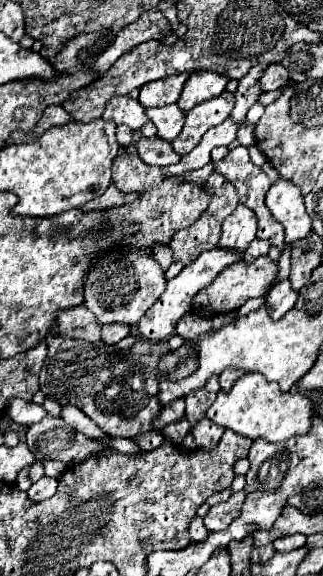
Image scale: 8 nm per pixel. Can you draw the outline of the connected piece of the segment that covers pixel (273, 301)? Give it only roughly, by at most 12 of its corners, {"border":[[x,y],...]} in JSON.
{"border":[[289,281],[273,285],[265,297],[271,319],[281,319],[297,301]]}

